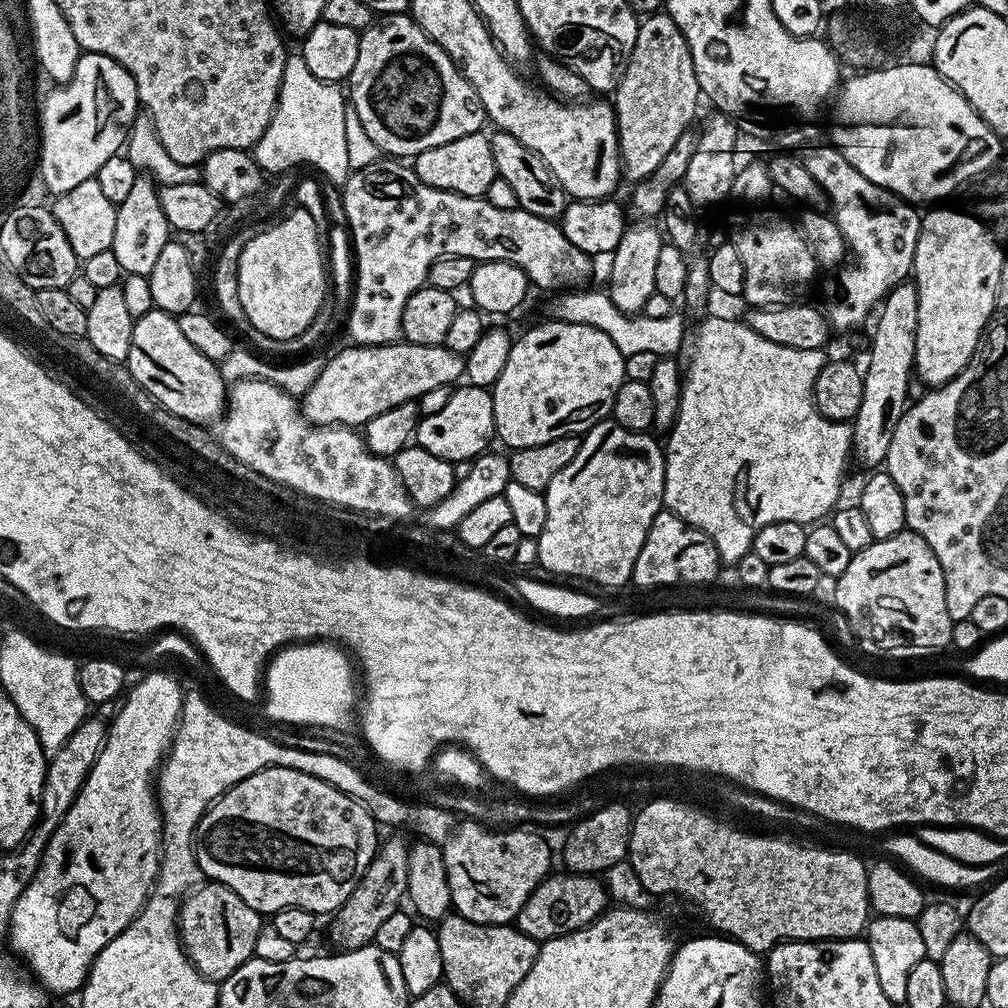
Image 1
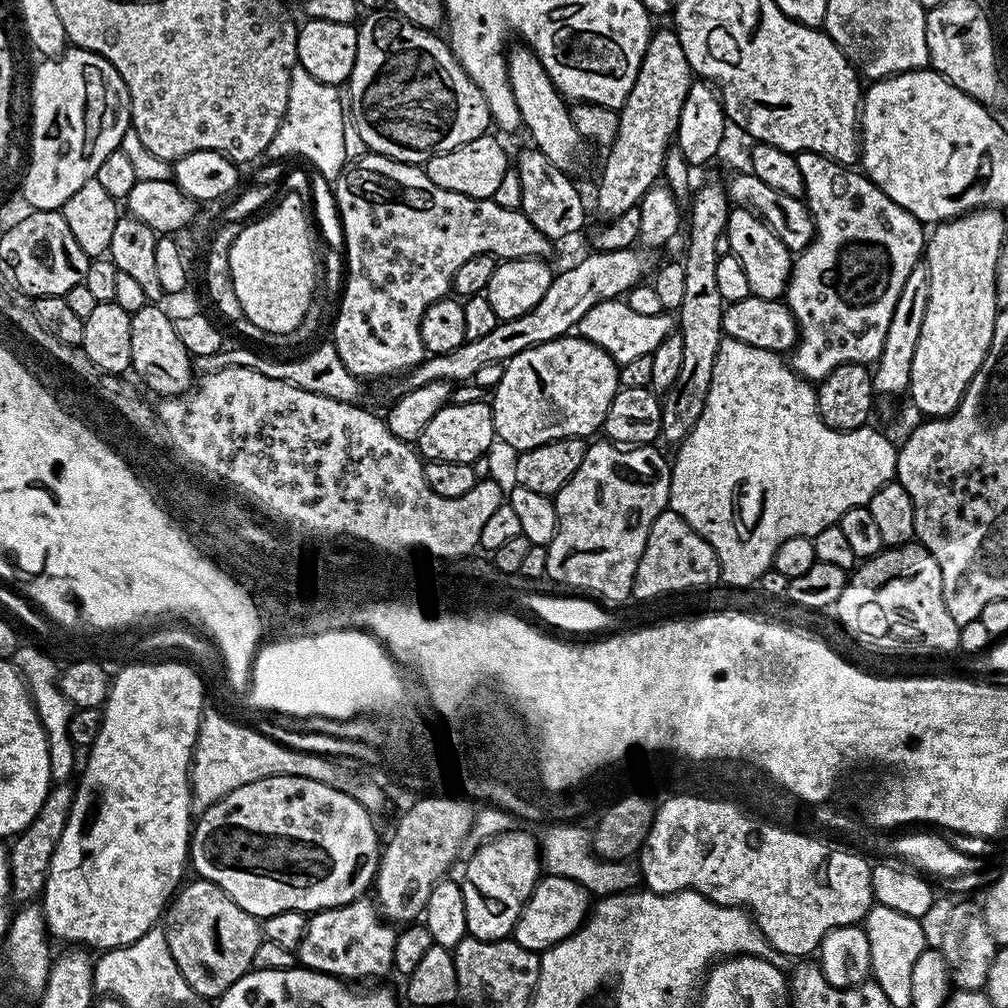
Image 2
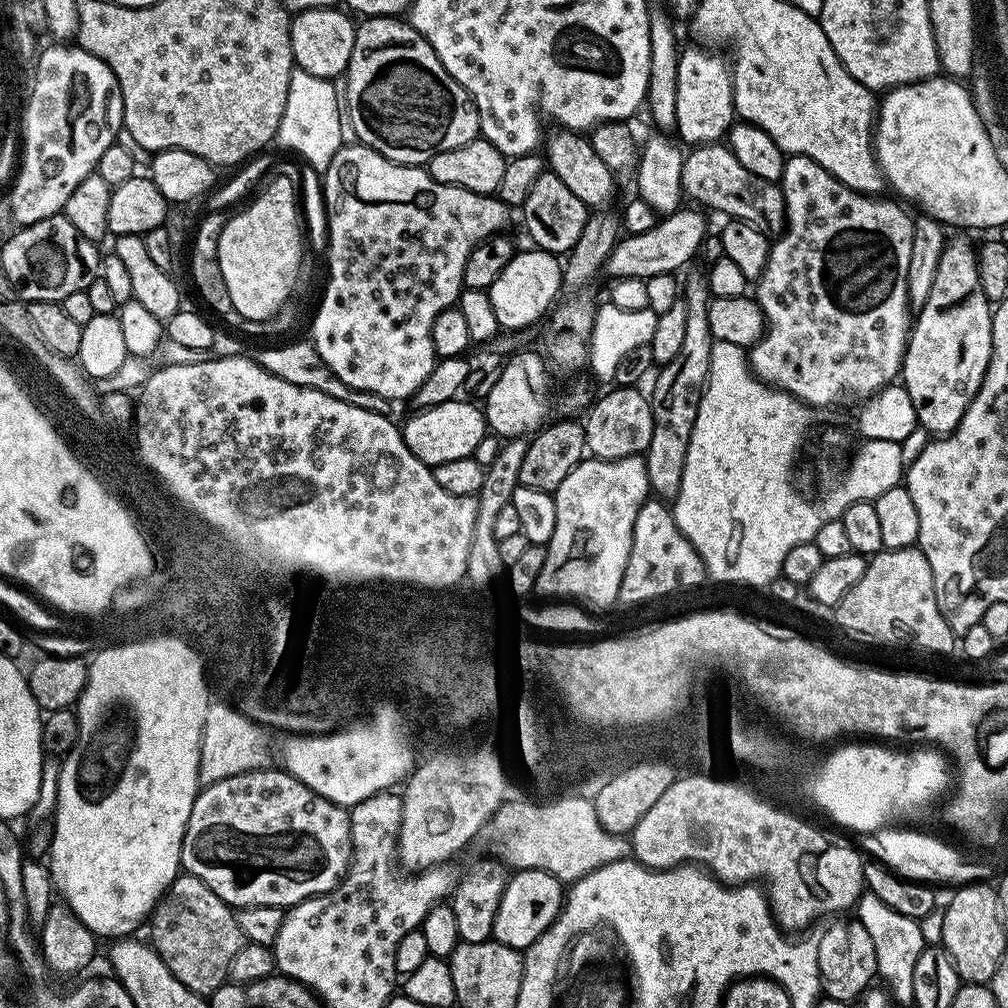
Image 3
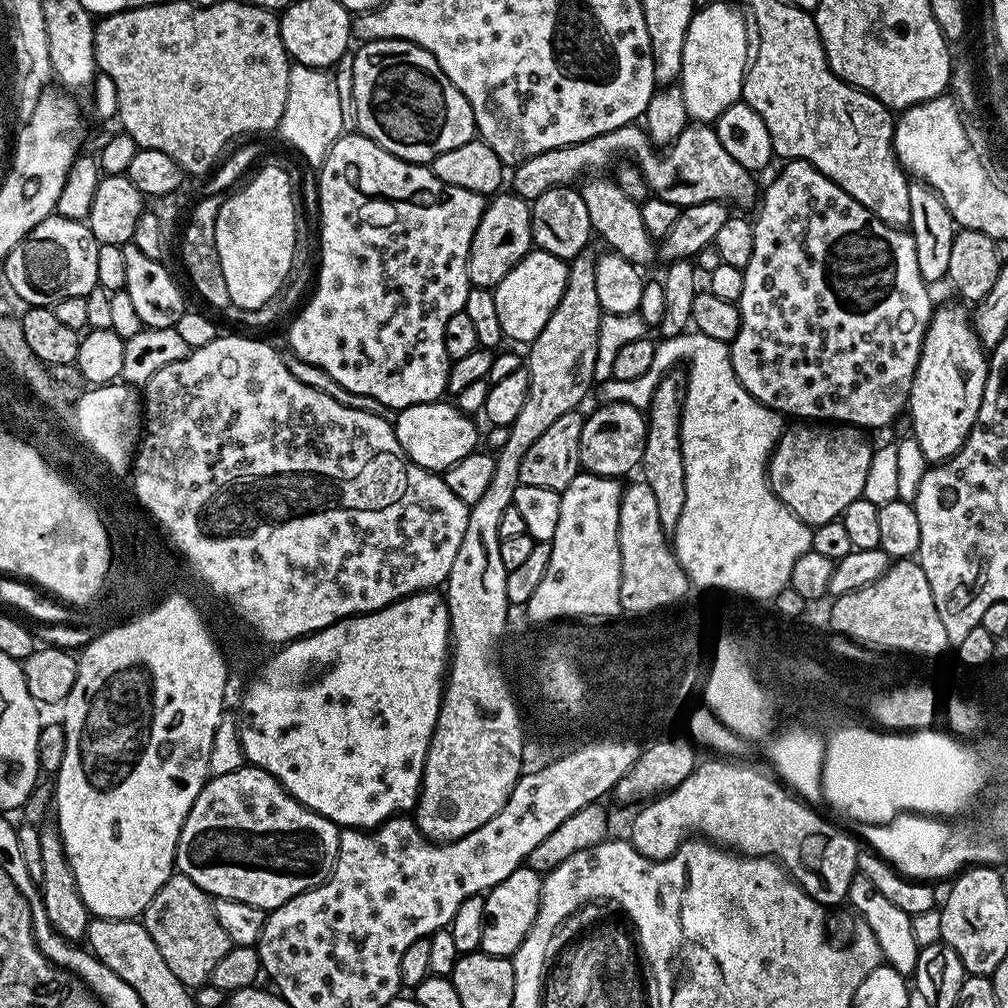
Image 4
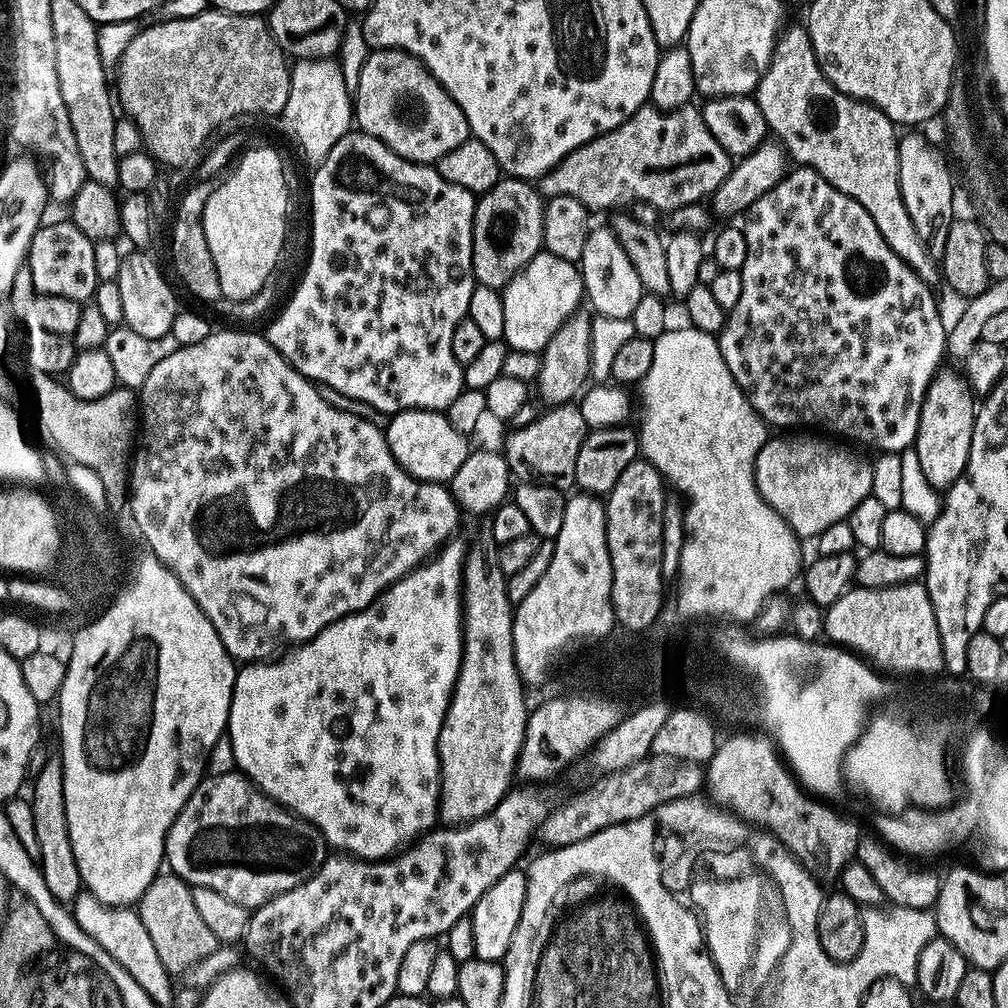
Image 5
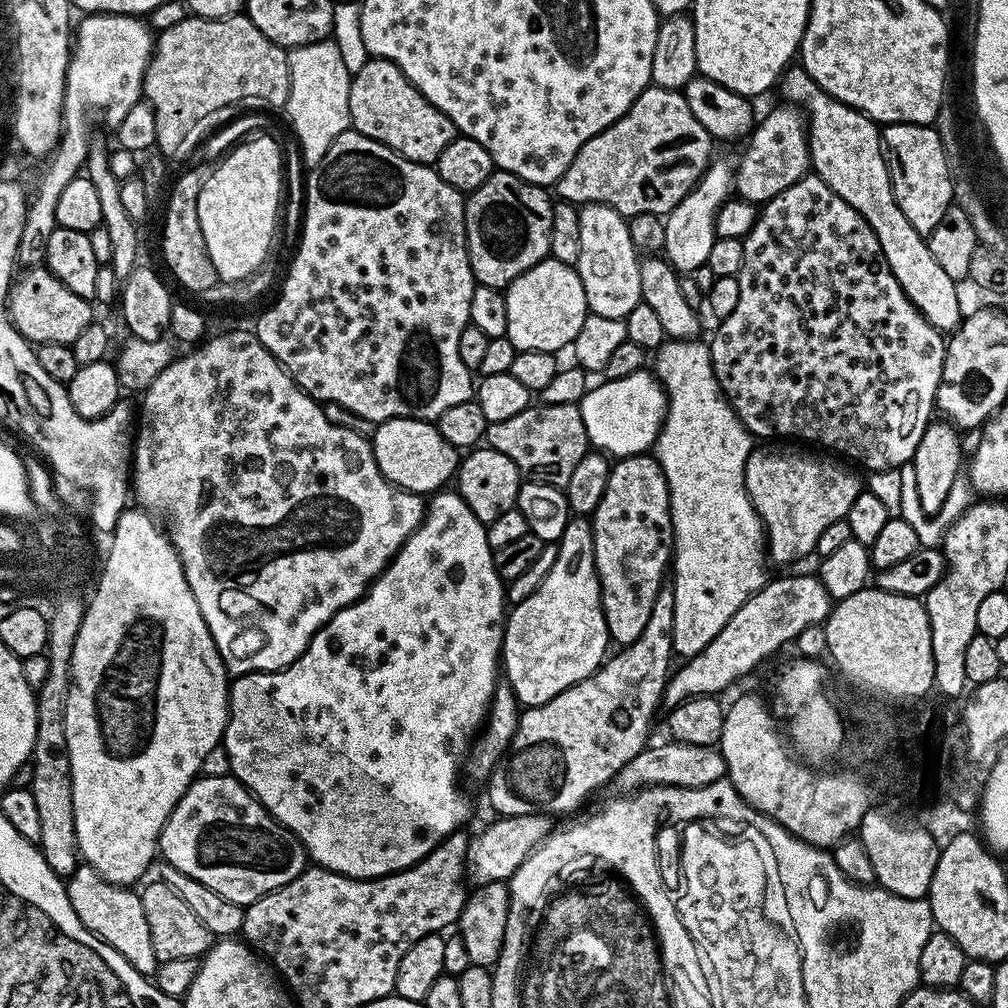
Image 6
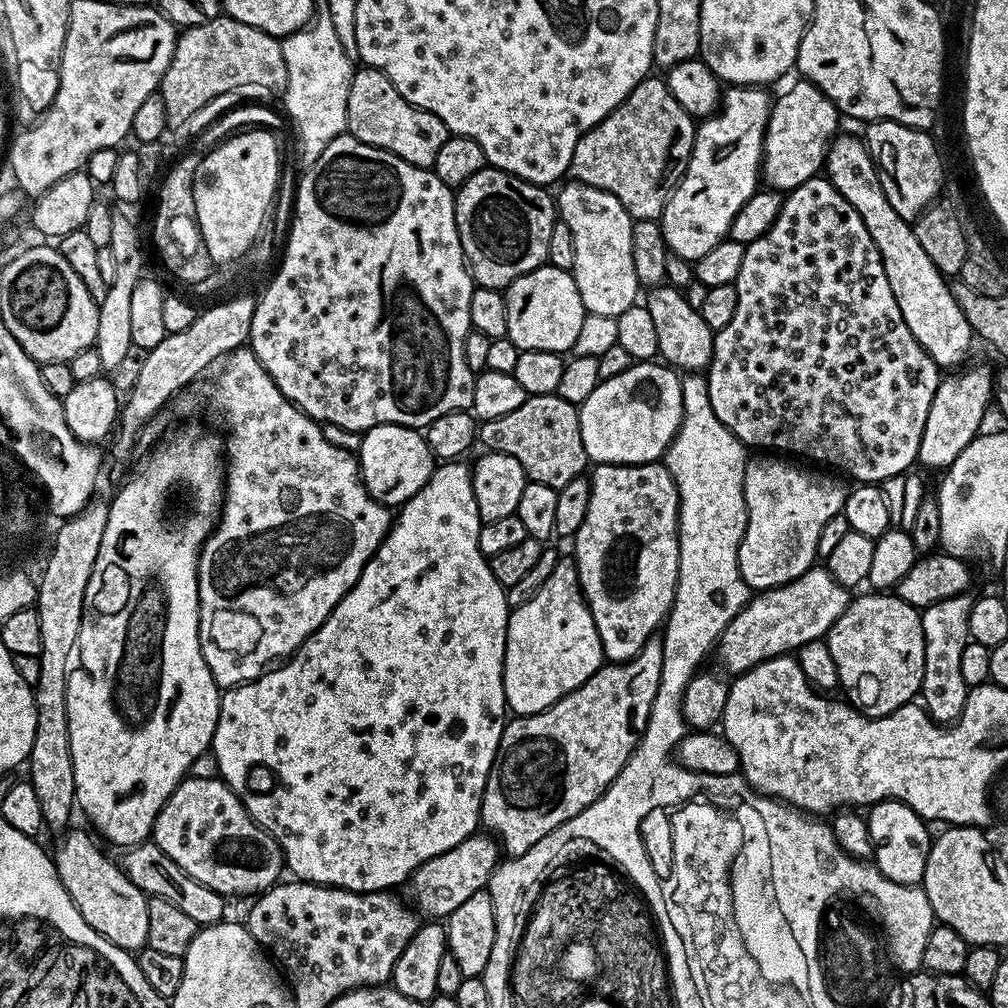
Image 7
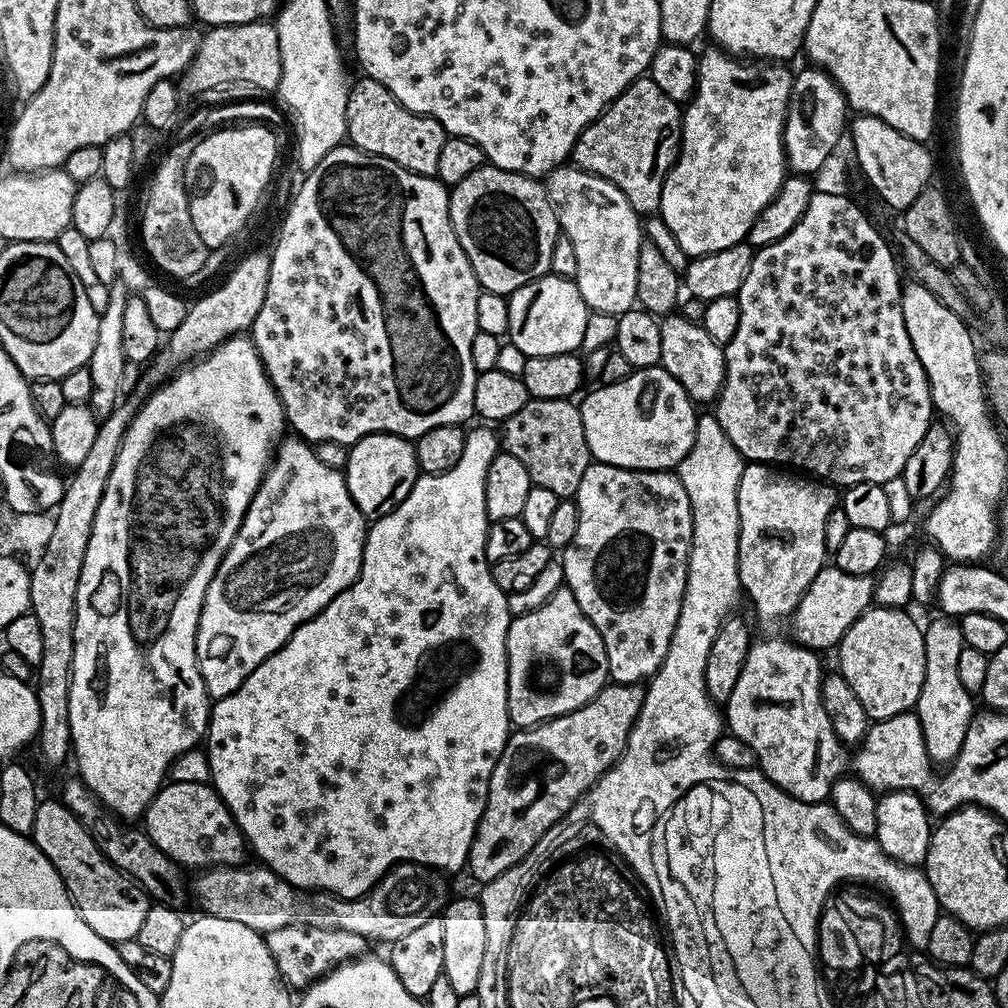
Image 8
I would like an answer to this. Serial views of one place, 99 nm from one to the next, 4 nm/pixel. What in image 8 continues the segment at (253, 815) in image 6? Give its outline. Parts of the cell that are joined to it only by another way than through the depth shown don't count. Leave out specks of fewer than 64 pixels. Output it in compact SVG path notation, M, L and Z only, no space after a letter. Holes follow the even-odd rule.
M165 783L144 811L142 828L148 833L154 846L158 846L158 850L162 850L185 869L235 868L245 863L244 835L240 833L226 802L216 793L211 783Z

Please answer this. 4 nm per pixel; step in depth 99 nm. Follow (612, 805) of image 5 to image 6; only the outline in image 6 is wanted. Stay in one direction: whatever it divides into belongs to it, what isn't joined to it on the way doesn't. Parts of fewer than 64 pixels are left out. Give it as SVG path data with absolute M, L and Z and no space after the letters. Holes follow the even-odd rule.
M669 739L667 743L656 745L653 743L651 746L645 746L639 754L630 758L630 762L622 766L622 770L615 778L614 788L617 788L617 793L631 794L639 792L641 788L650 788L653 784L697 788L698 786L710 786L710 782L725 779L728 767L719 747L694 746L673 739ZM506 816L493 821L489 828L469 841L466 876L476 886L511 880L514 870L518 870L526 857L548 839L554 828L554 820L550 816Z

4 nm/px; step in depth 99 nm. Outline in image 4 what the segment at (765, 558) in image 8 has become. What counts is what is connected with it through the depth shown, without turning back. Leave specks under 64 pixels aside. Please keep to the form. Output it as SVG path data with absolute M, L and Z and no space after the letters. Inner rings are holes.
M796 422L793 426L785 427L780 441L776 443L776 448L772 452L772 456L768 459L768 484L772 488L772 492L779 498L782 503L793 512L798 519L804 524L815 526L825 524L831 520L839 520L843 517L846 506L850 506L850 502L861 499L864 495L864 487L866 486L866 478L870 474L870 466L872 465L872 454L874 451L873 445L868 445L868 440L863 431L851 426L829 426L824 422Z

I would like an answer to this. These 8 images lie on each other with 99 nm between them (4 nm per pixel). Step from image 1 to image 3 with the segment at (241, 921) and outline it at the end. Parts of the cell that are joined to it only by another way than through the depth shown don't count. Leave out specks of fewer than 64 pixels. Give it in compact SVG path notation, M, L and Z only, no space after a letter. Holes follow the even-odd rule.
M187 874L177 876L175 882L164 893L164 897L156 903L150 917L151 924L150 943L162 958L162 962L166 962L166 966L174 974L174 978L182 982L182 986L194 990L205 998L214 995L215 991L228 980L230 962L234 962L234 954L238 954L238 950L242 950L246 942L236 921L236 912L225 900L218 898L218 894L210 890L210 886L206 886L197 876Z

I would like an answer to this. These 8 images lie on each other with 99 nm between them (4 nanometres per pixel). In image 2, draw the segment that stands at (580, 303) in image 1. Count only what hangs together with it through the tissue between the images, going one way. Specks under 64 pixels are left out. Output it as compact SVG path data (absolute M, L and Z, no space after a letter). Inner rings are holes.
M617 298L590 306L590 310L586 310L586 314L582 314L582 318L576 323L575 331L584 339L594 342L594 346L606 350L606 354L610 354L617 365L622 365L634 362L634 358L651 356L653 350L673 331L674 320L668 316L671 315L664 312L638 314L635 310L630 310L623 299Z

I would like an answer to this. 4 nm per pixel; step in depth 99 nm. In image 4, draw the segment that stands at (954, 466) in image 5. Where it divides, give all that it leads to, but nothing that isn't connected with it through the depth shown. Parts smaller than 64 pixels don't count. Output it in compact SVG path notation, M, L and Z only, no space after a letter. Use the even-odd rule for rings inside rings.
M955 303L933 311L908 395L906 416L912 419L910 436L917 440L927 463L932 466L958 454L966 442L978 418L988 381L990 360L986 349L972 326L969 309L967 312L963 303Z

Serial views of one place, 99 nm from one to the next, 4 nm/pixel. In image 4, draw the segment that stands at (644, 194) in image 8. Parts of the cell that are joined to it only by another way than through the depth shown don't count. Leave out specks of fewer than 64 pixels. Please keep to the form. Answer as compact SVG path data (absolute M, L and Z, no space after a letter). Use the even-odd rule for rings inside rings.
M699 122L689 123L687 128L678 134L676 141L667 145L665 156L659 156L647 131L635 123L622 126L618 130L610 130L601 136L590 138L586 142L578 142L570 146L562 146L554 150L546 150L542 154L534 154L526 158L526 162L515 165L510 176L510 188L517 196L529 202L537 200L546 190L561 186L572 186L577 183L576 176L583 172L596 174L599 168L613 163L617 158L631 158L639 165L641 174L655 195L666 202L674 202L681 210L715 200L727 202L729 205L741 204L748 208L757 203L758 188L753 173L747 172L718 142L715 127Z

